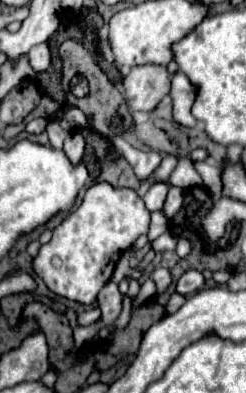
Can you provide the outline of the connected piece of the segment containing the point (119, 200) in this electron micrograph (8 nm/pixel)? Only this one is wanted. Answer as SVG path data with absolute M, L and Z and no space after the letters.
M95 182L87 188L79 208L71 212L53 230L53 238L39 248L31 262L33 272L41 276L45 286L55 294L81 304L91 304L99 290L109 282L123 250L127 250L141 234L147 234L149 216L149 210L135 190L113 188L109 182Z

